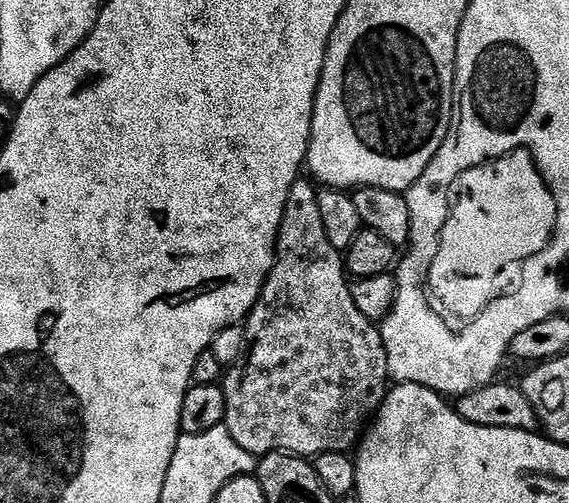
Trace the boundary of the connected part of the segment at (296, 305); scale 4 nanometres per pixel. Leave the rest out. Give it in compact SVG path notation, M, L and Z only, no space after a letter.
M299 179L292 183L288 203L284 203L274 266L260 299L244 322L245 354L238 364L225 370L221 382L226 400L224 424L244 451L255 455L292 453L295 457L313 459L328 451L344 453L359 444L364 426L386 398L386 381L389 382L391 376L382 330L352 303L350 287L343 254L328 243L328 231L324 231L324 219L320 219L315 182Z

